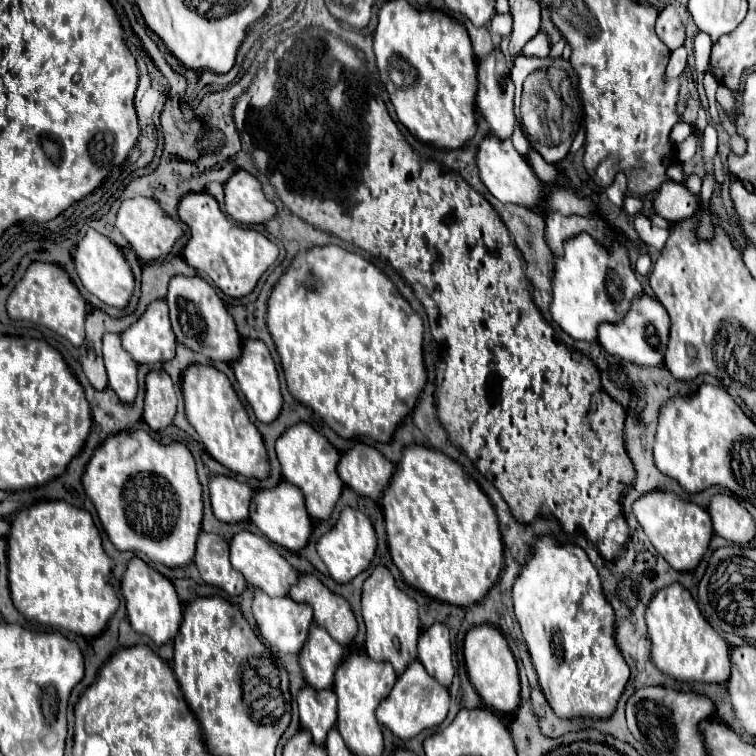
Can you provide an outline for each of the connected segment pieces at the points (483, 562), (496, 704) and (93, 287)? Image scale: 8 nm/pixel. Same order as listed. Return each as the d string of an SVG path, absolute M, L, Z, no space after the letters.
M425 445L405 447L381 505L391 559L409 585L461 607L487 595L503 569L499 523L487 495L457 461Z
M489 623L475 625L467 631L465 643L463 643L463 655L467 665L467 675L477 689L481 701L485 707L499 711L499 713L511 713L519 705L519 677L517 677L517 661L501 635L501 631Z
M89 229L85 233L85 237L79 241L79 245L75 247L73 261L75 261L77 275L89 293L93 293L95 297L99 297L103 303L107 303L111 307L123 309L127 305L127 301L133 293L133 273L121 253L121 249L115 243L111 243L105 235L97 233L95 229Z

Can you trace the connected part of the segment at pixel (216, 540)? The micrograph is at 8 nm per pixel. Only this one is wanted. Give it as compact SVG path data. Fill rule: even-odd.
M199 533L195 565L205 583L221 587L229 595L241 595L247 587L245 577L229 563L229 543L215 533Z

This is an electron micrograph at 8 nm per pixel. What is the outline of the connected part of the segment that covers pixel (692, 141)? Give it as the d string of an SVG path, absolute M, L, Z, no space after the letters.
M693 131L677 149L677 155L679 155L679 161L691 161L695 157L695 151L697 151L697 145L699 145L699 133Z

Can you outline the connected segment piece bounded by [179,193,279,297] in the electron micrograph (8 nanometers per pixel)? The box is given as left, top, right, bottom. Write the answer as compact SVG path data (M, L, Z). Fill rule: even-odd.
M187 193L179 203L179 219L189 227L191 237L183 249L185 261L205 273L217 289L221 289L229 297L245 297L249 295L261 275L275 263L279 249L265 235L243 229L241 225L229 221L225 213L221 213L219 203L209 193Z

